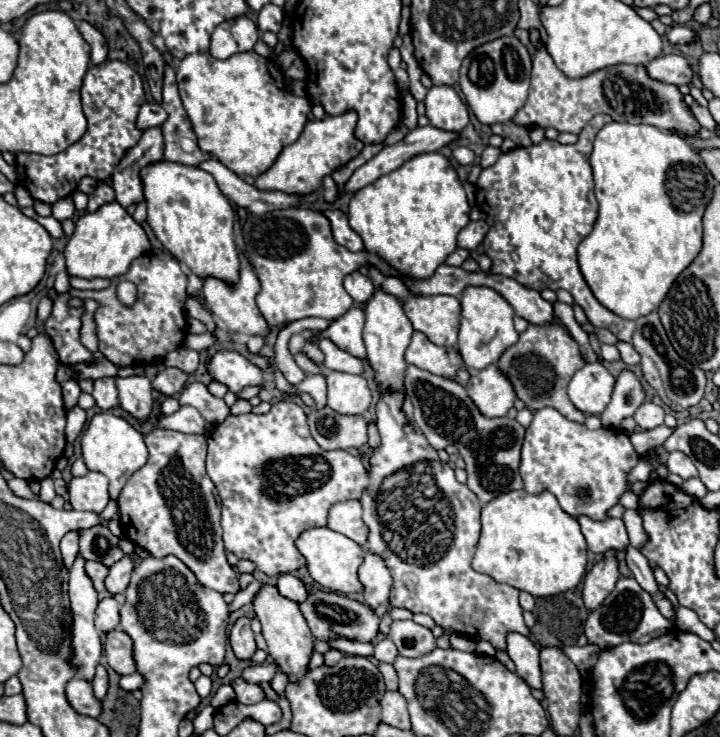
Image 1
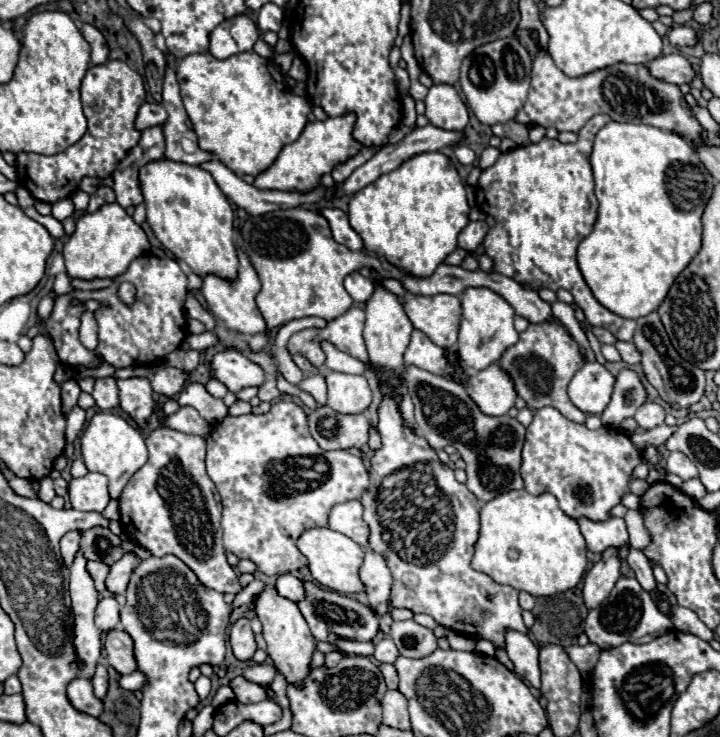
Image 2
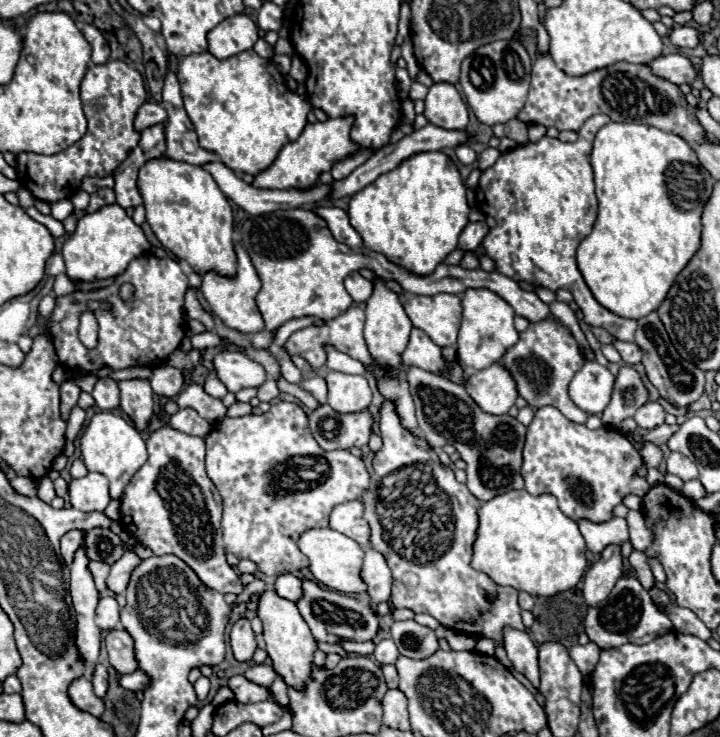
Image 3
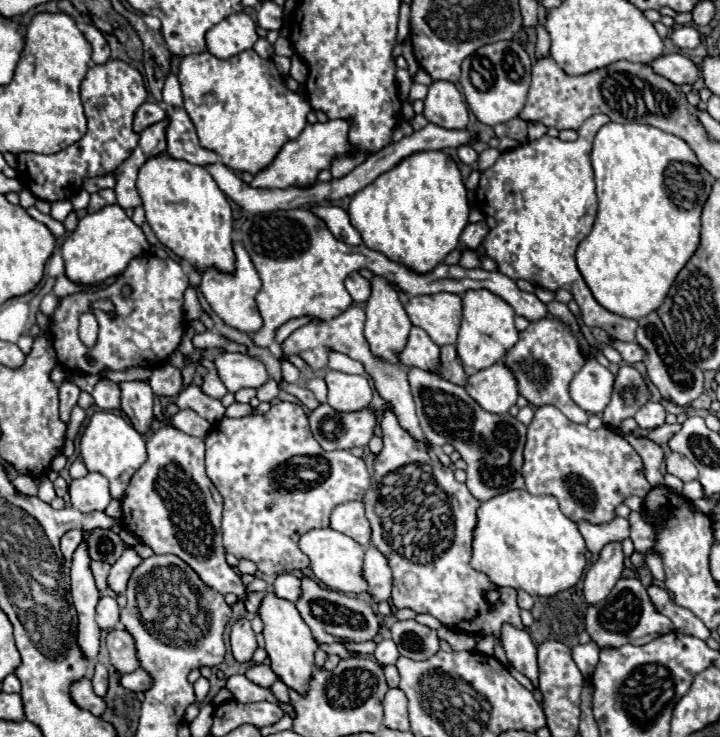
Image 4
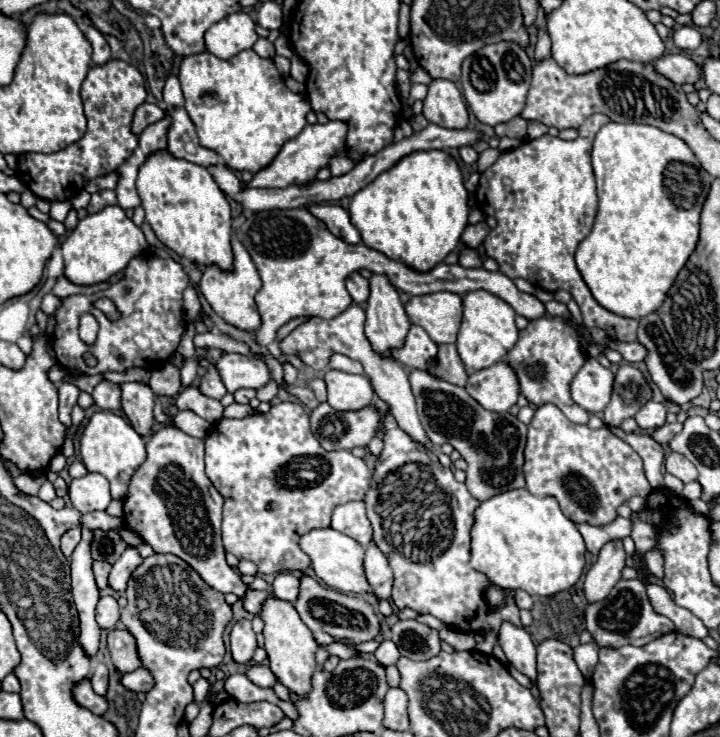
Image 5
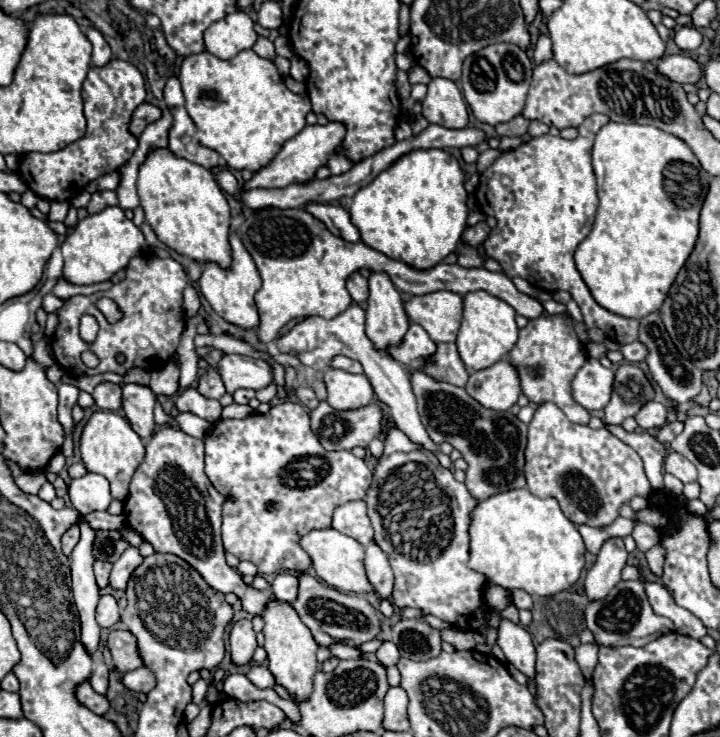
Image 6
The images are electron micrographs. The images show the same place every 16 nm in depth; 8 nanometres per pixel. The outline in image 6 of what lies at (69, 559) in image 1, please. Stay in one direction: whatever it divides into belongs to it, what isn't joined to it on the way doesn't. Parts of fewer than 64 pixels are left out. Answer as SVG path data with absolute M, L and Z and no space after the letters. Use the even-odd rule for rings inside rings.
M72 526L72 528L66 530L64 536L62 536L62 552L64 552L66 556L70 556L72 550L74 550L74 546L78 544L78 540L80 540L80 528L78 528L78 526Z

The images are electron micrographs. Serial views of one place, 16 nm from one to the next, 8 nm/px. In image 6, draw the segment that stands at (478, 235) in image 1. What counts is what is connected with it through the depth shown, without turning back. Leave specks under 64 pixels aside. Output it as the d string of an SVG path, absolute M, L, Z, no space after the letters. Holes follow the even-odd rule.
M478 222L476 226L468 226L464 230L462 242L468 244L468 246L472 246L472 248L478 248L484 242L484 238L488 236L488 232L490 232L490 226L486 222Z

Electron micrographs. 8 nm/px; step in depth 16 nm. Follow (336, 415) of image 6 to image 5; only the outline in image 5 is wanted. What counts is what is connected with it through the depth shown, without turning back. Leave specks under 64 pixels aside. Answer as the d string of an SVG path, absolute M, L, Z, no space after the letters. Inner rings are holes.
M322 402L310 412L312 434L324 450L352 450L354 446L368 446L380 426L376 408L366 406L354 412L338 412Z

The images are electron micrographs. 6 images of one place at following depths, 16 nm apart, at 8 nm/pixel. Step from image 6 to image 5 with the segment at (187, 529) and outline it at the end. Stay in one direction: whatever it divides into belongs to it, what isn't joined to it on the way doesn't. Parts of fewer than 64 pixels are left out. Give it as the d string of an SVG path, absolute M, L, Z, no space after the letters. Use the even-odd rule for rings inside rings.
M162 426L158 432L154 432L146 440L146 452L148 452L148 458L134 472L126 498L122 500L124 502L124 506L122 506L124 508L124 526L128 530L132 530L134 534L138 534L142 538L142 542L150 544L156 554L176 554L186 564L190 564L210 588L214 588L222 594L234 592L236 596L242 598L244 608L248 612L258 614L260 606L266 598L266 592L248 590L248 586L244 586L244 582L240 580L240 574L236 574L236 570L230 568L224 558L224 546L222 546L222 534L220 534L222 504L220 504L220 500L214 502L214 498L210 494L212 482L208 480L208 476L204 472L204 440L188 436L174 426Z

